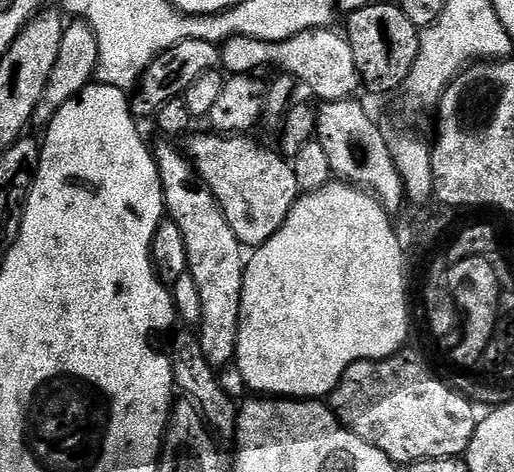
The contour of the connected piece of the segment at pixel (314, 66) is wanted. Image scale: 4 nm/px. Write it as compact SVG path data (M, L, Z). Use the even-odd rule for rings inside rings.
M317 27L312 31L298 33L296 37L290 37L288 41L260 41L254 37L232 37L227 43L221 44L220 47L220 67L227 76L231 75L254 75L262 73L265 67L275 67L278 73L289 77L299 84L302 83L318 98L322 103L331 103L357 96L360 91L360 80L356 61L352 57L352 49L349 41L346 40L345 34L334 32L334 29Z

